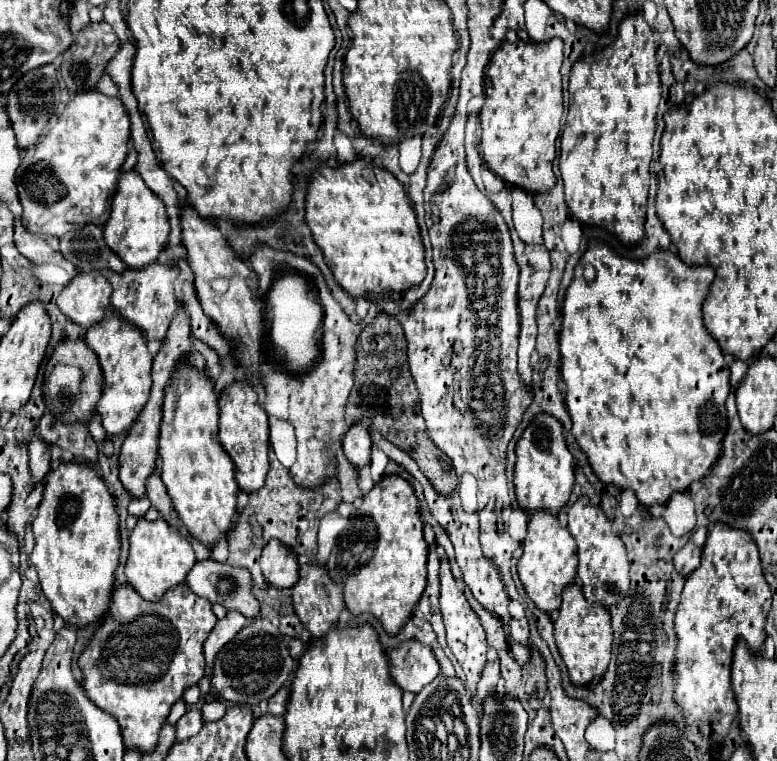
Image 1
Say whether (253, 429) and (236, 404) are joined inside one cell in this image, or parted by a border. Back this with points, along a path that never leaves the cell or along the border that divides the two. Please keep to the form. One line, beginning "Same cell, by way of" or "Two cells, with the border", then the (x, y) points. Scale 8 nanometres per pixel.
Same cell, by way of (241, 417)

